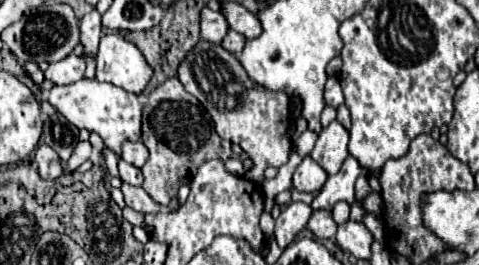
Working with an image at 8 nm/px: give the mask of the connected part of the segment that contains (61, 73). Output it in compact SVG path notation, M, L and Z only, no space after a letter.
M68 54L60 62L52 62L46 68L44 76L46 76L46 80L50 80L54 84L72 84L72 82L84 78L84 70L86 70L84 58L80 58L76 54Z

